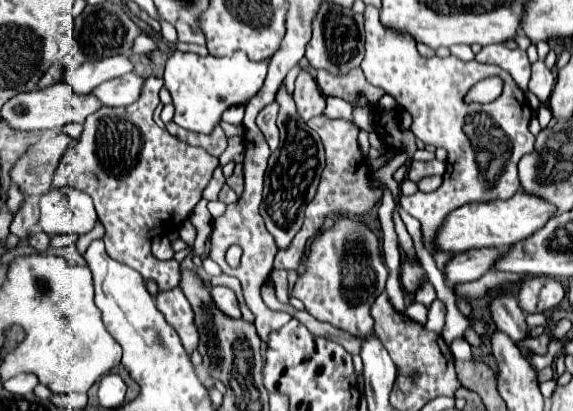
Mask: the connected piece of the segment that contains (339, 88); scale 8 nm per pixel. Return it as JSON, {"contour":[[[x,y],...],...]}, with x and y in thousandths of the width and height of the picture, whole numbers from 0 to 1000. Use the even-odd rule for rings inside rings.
{"contour":[[[630,163],[613,168],[606,182],[578,182],[564,168],[557,168],[550,178],[553,207],[564,221],[564,231],[585,231],[595,236],[602,246],[609,246],[613,255],[647,255],[654,260],[661,236],[672,226],[665,212],[647,207]]]}

